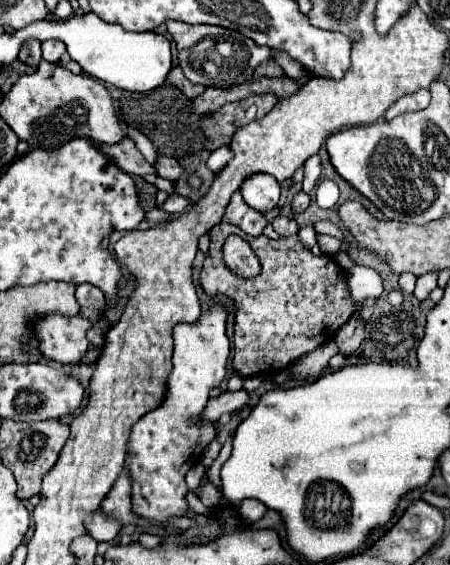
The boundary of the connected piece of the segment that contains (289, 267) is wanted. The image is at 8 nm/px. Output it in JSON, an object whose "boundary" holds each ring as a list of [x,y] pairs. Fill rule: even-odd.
{"boundary":[[[229,223],[215,225],[209,235],[211,249],[199,283],[209,295],[225,293],[237,303],[233,367],[241,371],[241,375],[271,375],[287,369],[301,355],[331,341],[335,331],[351,317],[355,305],[349,295],[345,271],[339,269],[333,257],[315,257],[307,251],[297,235],[281,239],[269,239],[265,235],[253,237]],[[229,235],[239,235],[251,245],[261,263],[261,273],[257,277],[245,279],[227,269],[223,245]]]}

